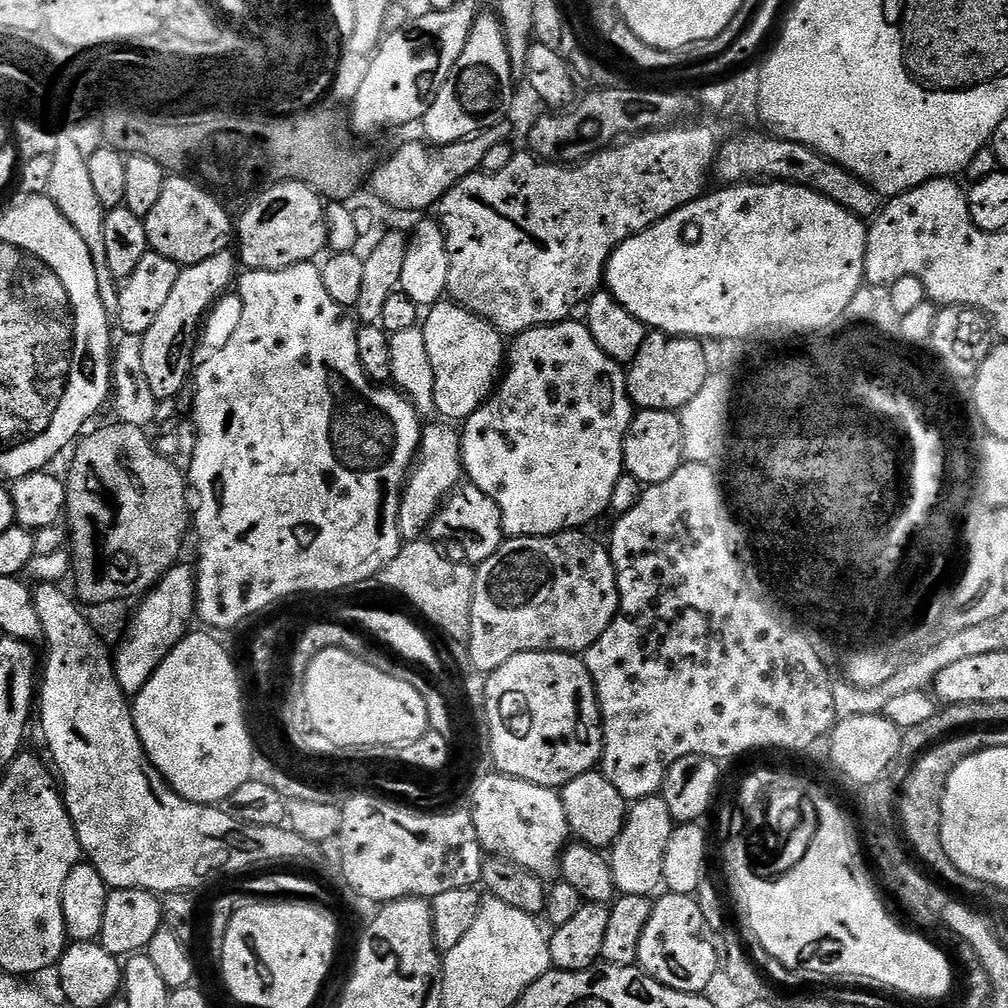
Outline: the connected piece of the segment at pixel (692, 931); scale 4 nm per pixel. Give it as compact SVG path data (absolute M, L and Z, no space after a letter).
M665 891L653 903L650 922L642 930L642 942L638 942L636 964L650 978L662 982L670 990L704 994L709 990L716 970L721 967L721 953L708 941L702 910L695 895L683 896Z

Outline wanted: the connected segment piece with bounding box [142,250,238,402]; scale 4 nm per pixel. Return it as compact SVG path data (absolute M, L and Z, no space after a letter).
M225 250L197 264L181 267L178 283L170 293L170 299L142 337L142 367L146 373L146 382L150 382L150 390L154 390L154 398L158 402L174 399L193 375L192 351L196 348L196 331L200 328L200 319L231 284L233 287L238 276L237 257L230 253Z

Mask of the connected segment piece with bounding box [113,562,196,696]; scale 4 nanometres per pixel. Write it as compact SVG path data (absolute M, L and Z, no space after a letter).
M177 563L156 587L147 593L142 602L144 604L135 611L126 639L121 641L116 650L119 651L114 654L115 676L125 695L135 696L139 693L156 672L156 668L189 631L188 626L195 617L196 610L195 567L191 563L184 563Z

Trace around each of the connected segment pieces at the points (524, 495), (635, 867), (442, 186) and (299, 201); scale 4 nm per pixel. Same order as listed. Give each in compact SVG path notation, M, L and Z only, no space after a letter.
M571 318L560 324L545 324L539 328L531 328L522 332L511 341L506 352L506 371L499 381L498 387L473 416L469 416L462 424L460 449L464 451L463 466L470 484L488 494L497 503L501 511L501 526L505 537L514 536L553 536L555 532L570 532L583 529L584 524L596 520L612 504L616 496L616 487L620 484L620 476L624 471L624 439L632 424L634 405L628 393L628 373L625 365L619 364L598 342L594 342L594 334L590 334L587 323L580 323Z
M663 795L647 796L629 807L622 834L618 834L610 849L610 863L617 893L651 897L652 892L661 891L664 883L666 846L670 846L673 827L670 806L666 806Z
M504 126L487 128L476 136L445 144L441 148L429 146L427 143L404 144L377 172L375 169L371 173L370 188L372 184L373 194L400 212L420 212L423 208L432 207L435 209L449 188L462 182L462 178L481 171L486 154L494 146L509 139L506 129Z
M287 180L269 185L246 207L246 212L236 224L236 240L241 246L238 258L245 269L260 272L286 269L296 264L311 263L322 250L325 251L327 209L323 197L308 184Z

